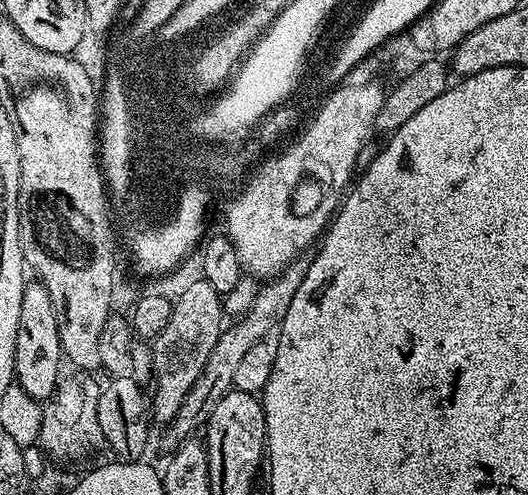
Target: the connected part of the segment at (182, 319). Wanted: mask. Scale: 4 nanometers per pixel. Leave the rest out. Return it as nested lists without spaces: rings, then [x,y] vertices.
[[[205,281],[193,283],[188,290],[182,291],[180,297],[173,300],[170,323],[166,323],[166,327],[162,327],[160,334],[151,342],[155,380],[154,388],[150,393],[150,417],[155,424],[157,421],[160,427],[167,426],[168,422],[173,421],[178,415],[178,407],[182,407],[182,403],[186,399],[186,391],[190,391],[190,387],[194,387],[194,379],[198,379],[198,375],[202,375],[202,371],[206,367],[206,359],[210,359],[210,351],[214,351],[214,343],[218,343],[225,325],[226,314],[222,295],[218,291],[214,291],[214,287],[210,287],[210,283]]]

